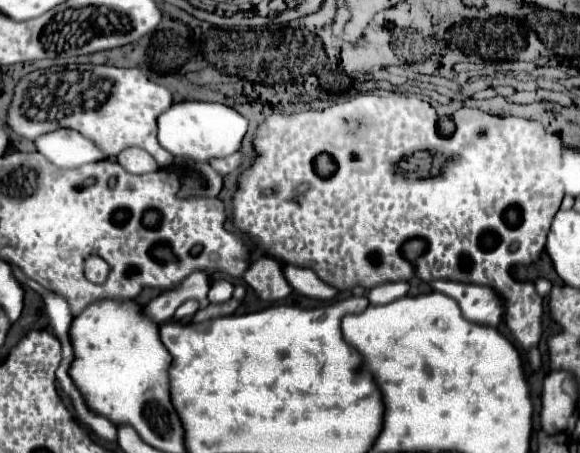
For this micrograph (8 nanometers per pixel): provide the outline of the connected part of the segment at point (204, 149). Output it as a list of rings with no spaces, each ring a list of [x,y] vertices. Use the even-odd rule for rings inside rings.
[[[179,102],[159,116],[159,144],[175,158],[195,162],[209,162],[211,158],[225,158],[241,148],[247,132],[247,120],[233,108],[217,102]]]

